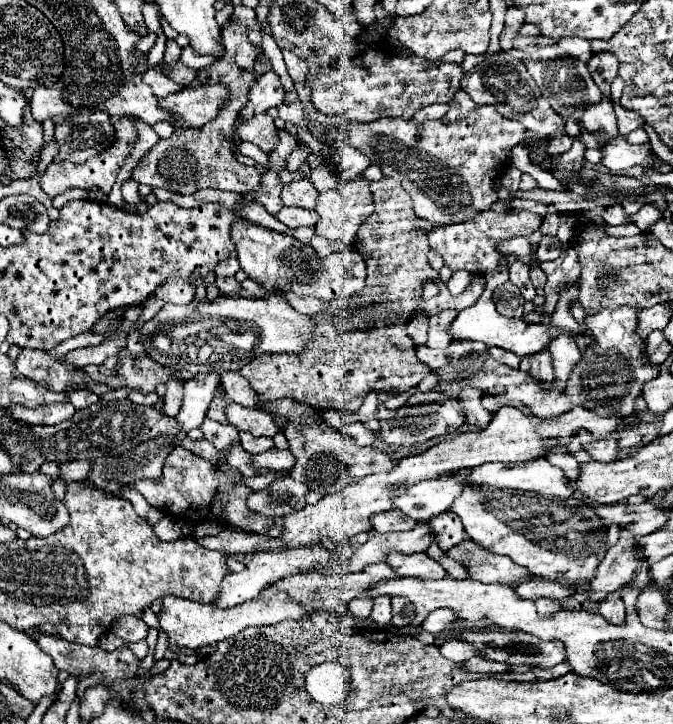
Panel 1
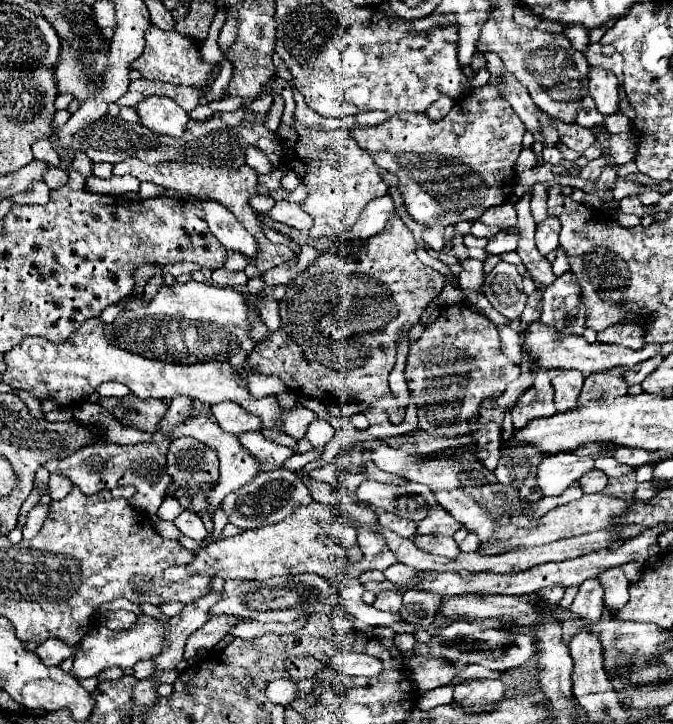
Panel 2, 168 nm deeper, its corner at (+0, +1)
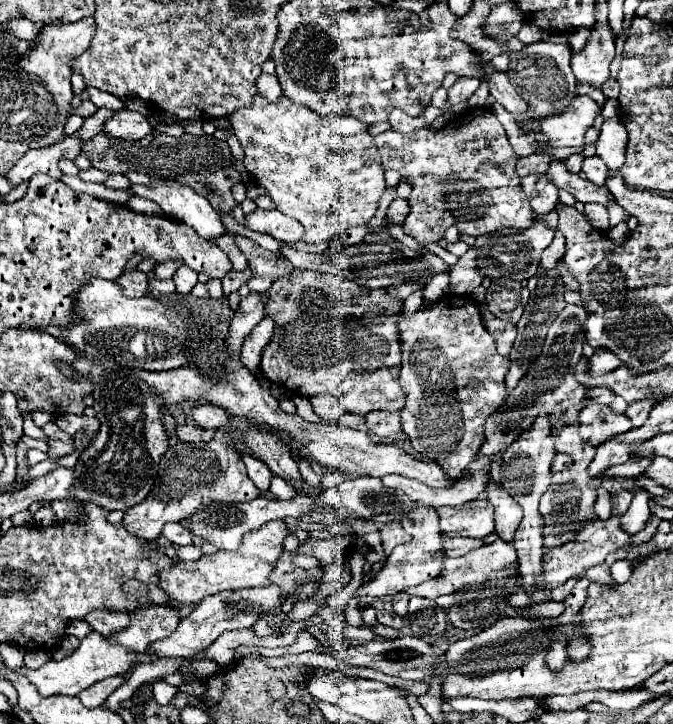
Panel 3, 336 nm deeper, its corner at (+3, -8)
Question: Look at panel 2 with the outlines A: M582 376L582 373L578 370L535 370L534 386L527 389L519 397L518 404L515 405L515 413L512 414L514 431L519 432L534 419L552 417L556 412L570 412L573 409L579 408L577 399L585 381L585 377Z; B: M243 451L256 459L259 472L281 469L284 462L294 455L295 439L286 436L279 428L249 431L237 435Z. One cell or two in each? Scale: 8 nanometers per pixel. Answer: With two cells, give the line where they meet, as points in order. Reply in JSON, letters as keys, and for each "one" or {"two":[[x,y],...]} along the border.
{"A":{"two":[[549,370],[548,375],[553,389],[552,399],[557,411]]},"B":{"two":[[261,431],[267,438],[288,446],[292,450]]}}

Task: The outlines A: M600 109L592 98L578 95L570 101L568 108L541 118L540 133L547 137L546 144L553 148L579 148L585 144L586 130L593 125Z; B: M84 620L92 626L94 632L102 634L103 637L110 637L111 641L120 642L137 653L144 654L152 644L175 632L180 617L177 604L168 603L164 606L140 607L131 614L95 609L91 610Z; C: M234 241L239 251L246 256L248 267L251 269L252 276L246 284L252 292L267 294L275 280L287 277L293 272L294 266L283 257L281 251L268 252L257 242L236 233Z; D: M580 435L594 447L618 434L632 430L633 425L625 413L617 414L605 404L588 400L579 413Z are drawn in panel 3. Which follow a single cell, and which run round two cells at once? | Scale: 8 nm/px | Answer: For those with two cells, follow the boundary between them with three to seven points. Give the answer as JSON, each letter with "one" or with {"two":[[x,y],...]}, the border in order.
{"A":"one","B":{"two":[[130,614],[126,627],[116,631],[110,637]]},"C":"one","D":"one"}

